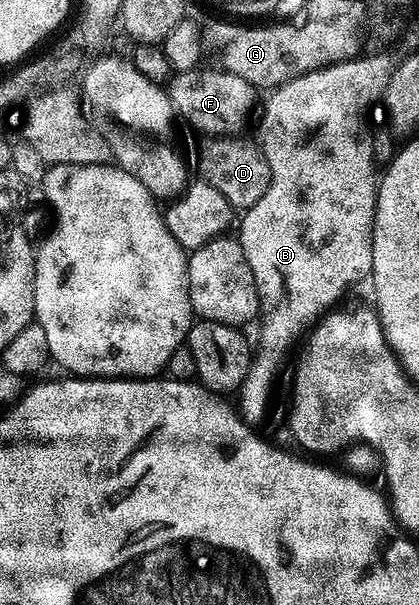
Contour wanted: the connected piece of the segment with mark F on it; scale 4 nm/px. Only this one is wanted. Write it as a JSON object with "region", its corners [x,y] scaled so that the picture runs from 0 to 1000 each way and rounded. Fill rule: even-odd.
{"region":[[[480,109],[458,119],[434,119],[413,124],[406,140],[399,147],[401,160],[411,165],[411,175],[422,193],[430,192],[461,212],[468,218],[489,218],[484,223],[496,228],[518,225],[558,225],[570,226],[573,218],[592,205],[592,197],[601,192],[601,177],[611,172],[611,159],[616,149],[597,136],[587,136],[587,129],[568,129],[568,122],[549,122],[527,116],[523,111],[494,112]]]}

